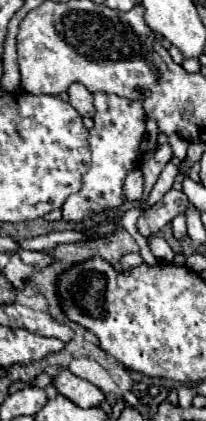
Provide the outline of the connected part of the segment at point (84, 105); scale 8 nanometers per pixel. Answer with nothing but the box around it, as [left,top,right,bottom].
[68,83,94,117]

